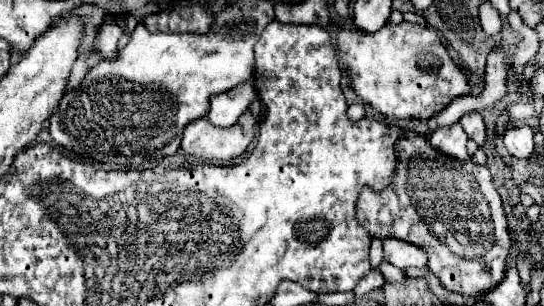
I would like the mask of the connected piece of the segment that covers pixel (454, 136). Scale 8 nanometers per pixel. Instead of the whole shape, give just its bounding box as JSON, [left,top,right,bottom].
[430,123,470,161]

